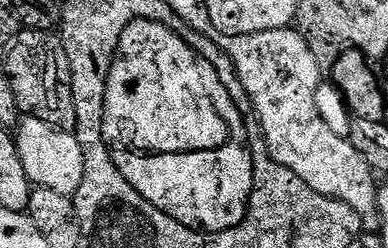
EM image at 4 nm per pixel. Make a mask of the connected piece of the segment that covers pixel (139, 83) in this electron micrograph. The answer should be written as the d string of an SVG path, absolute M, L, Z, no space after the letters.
M170 16L163 19L151 19L150 21L132 21L123 31L123 35L117 44L117 56L114 57L109 73L105 76L105 96L103 98L103 127L101 134L110 146L132 147L142 154L154 153L194 153L195 151L211 151L229 144L231 134L229 134L229 119L221 109L229 109L233 105L233 87L221 70L221 65L195 40L197 34L191 28Z

